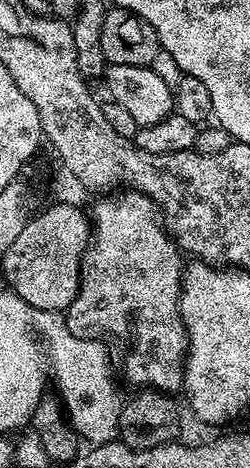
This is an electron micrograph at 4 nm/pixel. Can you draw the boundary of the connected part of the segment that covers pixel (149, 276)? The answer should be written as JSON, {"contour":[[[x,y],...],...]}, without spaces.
{"contour":[[[128,189],[118,190],[116,193],[105,193],[100,196],[101,199],[91,210],[91,234],[89,244],[85,250],[85,255],[81,259],[81,284],[77,290],[75,301],[65,312],[63,318],[67,329],[75,333],[75,337],[80,339],[96,339],[98,341],[110,341],[114,339],[117,343],[125,346],[125,356],[121,363],[125,366],[125,379],[129,383],[134,383],[137,389],[152,389],[155,391],[164,391],[166,393],[177,393],[185,385],[185,352],[189,349],[189,338],[185,332],[185,326],[181,320],[181,276],[183,274],[183,252],[177,246],[172,235],[163,226],[163,216],[156,203],[148,199],[143,193],[131,191]]]}

